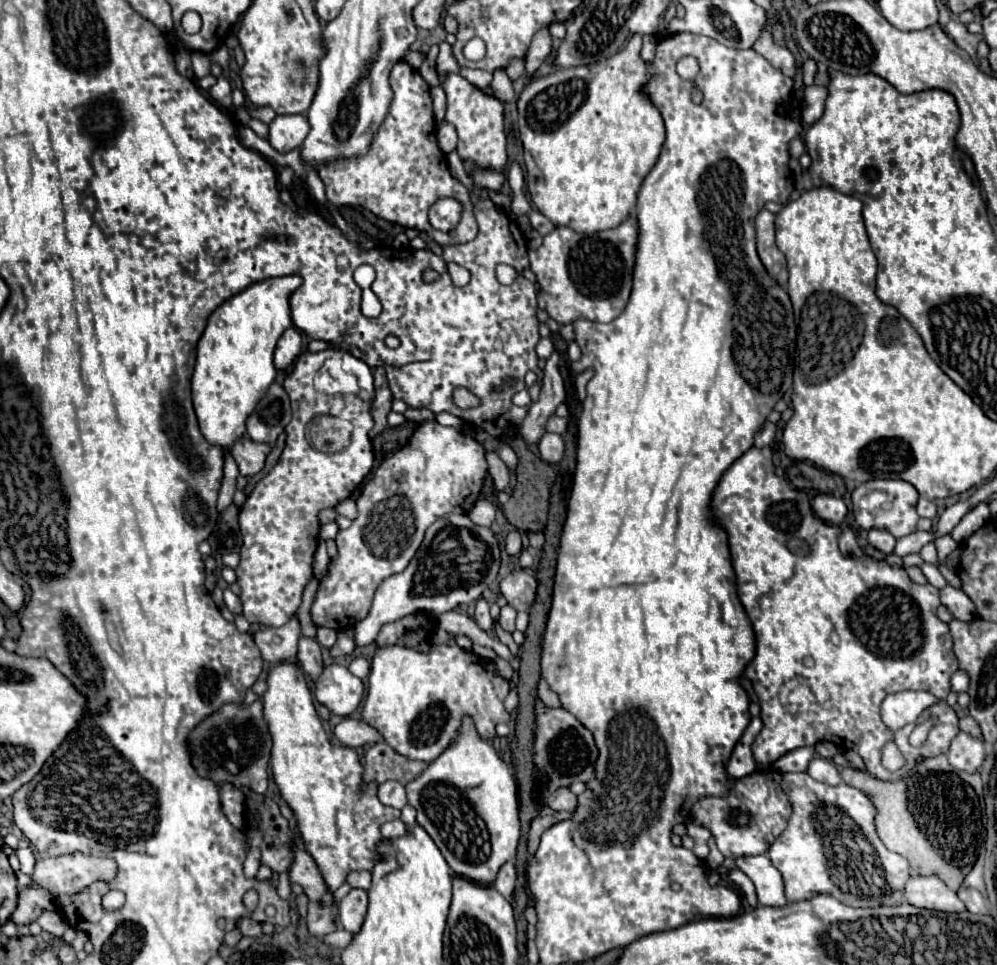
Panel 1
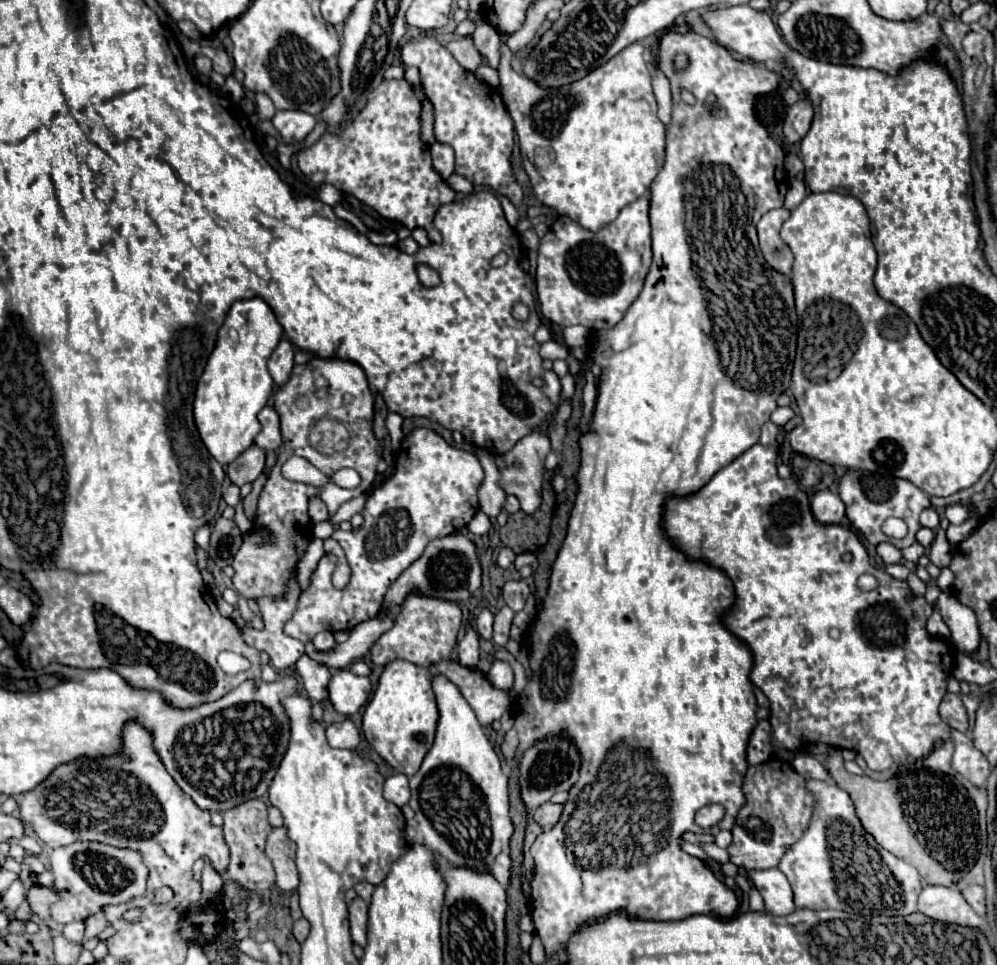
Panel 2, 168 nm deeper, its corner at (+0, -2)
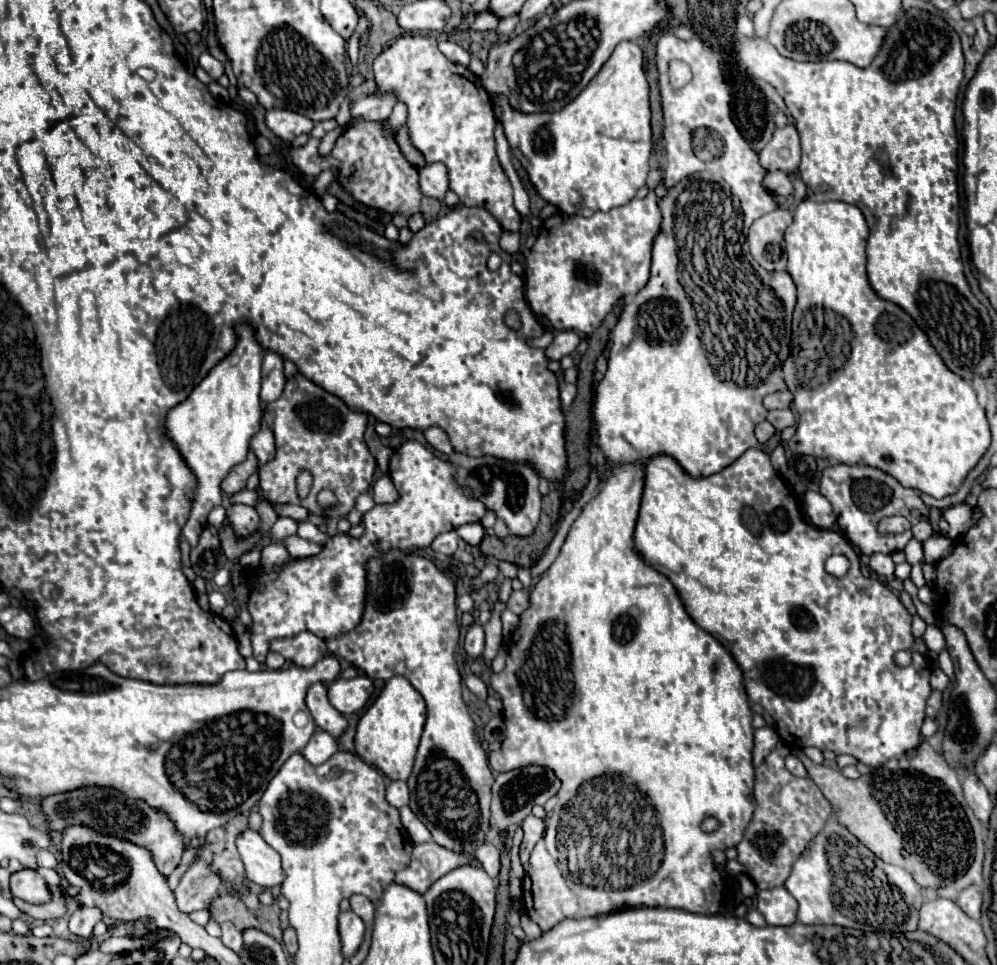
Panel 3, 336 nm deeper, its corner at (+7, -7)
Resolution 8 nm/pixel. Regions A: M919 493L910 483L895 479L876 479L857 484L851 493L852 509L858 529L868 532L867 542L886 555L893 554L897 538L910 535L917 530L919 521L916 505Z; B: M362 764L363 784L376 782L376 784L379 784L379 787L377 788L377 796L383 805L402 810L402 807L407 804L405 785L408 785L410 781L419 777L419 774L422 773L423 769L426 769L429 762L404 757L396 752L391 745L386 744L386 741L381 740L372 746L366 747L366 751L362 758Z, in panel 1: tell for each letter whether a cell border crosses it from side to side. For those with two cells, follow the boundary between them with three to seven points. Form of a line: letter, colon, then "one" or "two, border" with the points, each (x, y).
A: two, border (867, 531), (870, 528), (880, 528), (887, 530), (896, 538)
B: two, border (379, 784), (390, 779), (397, 780), (404, 786)

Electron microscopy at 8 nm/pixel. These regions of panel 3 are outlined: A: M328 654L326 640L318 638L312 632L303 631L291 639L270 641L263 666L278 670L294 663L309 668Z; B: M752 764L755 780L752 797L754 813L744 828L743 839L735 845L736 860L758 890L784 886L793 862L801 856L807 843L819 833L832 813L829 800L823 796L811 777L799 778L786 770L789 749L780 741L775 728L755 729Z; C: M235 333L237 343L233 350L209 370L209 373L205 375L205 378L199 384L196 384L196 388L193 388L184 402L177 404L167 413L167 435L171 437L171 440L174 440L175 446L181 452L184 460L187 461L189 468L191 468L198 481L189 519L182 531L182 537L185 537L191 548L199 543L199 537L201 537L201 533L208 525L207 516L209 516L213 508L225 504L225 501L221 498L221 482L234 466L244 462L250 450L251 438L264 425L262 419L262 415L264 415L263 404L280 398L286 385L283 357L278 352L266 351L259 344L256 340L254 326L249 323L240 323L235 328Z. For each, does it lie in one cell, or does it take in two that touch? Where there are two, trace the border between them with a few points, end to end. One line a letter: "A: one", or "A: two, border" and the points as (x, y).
A: two, border (267, 650), (279, 651), (289, 663)
B: two, border (780, 741), (767, 755), (755, 767)
C: two, border (266, 351), (261, 362), (261, 387), (259, 393), (260, 400), (263, 403)

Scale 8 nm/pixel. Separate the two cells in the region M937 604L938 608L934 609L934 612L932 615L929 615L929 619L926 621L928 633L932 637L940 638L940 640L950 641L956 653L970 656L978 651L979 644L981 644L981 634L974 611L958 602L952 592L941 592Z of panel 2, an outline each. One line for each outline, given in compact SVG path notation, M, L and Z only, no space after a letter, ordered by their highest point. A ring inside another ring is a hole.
M941 592L937 604L940 615L950 631L949 641L956 653L970 656L978 651L981 634L974 611L958 602L952 592Z
M939 608L934 609L932 615L929 615L929 619L926 621L926 629L932 637L949 641L950 631L940 615Z

